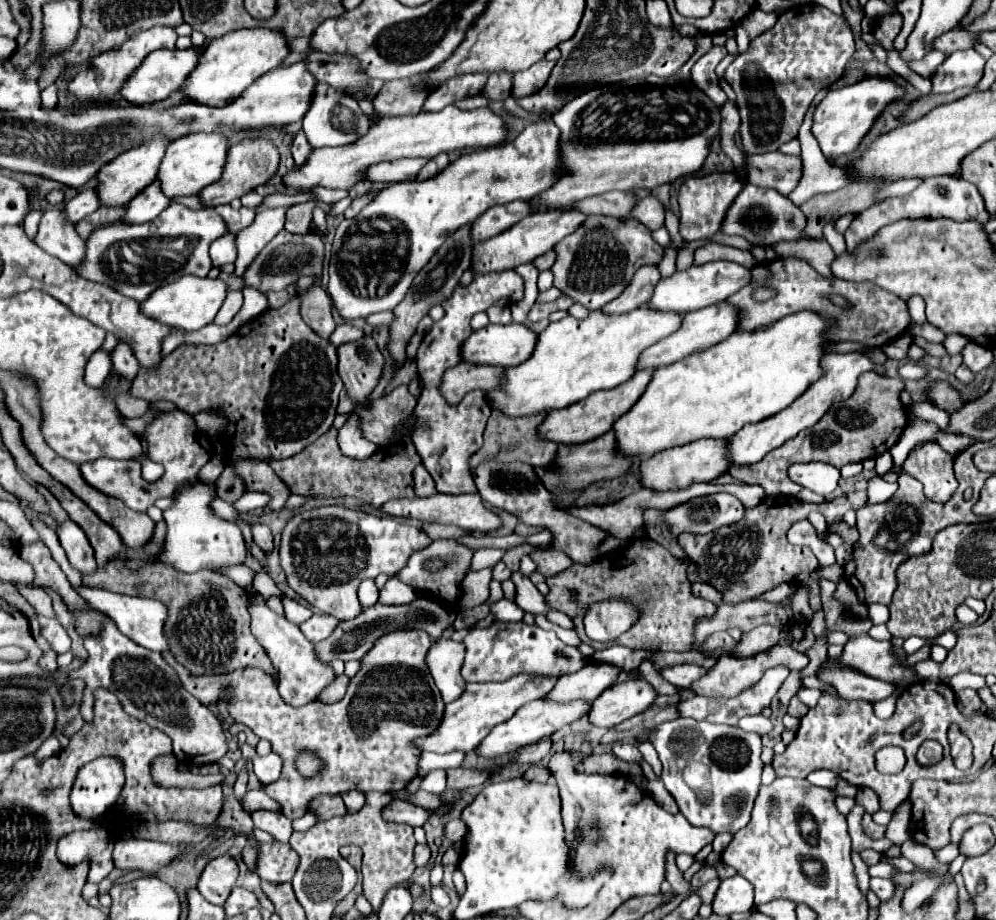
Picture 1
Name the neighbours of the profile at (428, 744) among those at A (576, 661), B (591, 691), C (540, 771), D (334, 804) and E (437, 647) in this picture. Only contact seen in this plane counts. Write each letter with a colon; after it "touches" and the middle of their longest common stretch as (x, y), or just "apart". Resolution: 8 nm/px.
A: touches (511, 678)
B: touches (550, 689)
C: apart
D: apart
E: touches (458, 695)

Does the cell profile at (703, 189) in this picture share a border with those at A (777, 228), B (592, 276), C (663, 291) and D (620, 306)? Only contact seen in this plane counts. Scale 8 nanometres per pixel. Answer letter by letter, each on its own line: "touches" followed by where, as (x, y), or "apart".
A: touches (730, 207)
B: touches (662, 257)
C: touches (669, 275)
D: touches (659, 271)

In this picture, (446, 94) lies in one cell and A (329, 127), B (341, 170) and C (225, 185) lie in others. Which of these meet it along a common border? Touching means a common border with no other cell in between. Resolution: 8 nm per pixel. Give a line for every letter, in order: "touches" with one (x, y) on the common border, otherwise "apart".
A: apart
B: touches (437, 110)
C: apart

